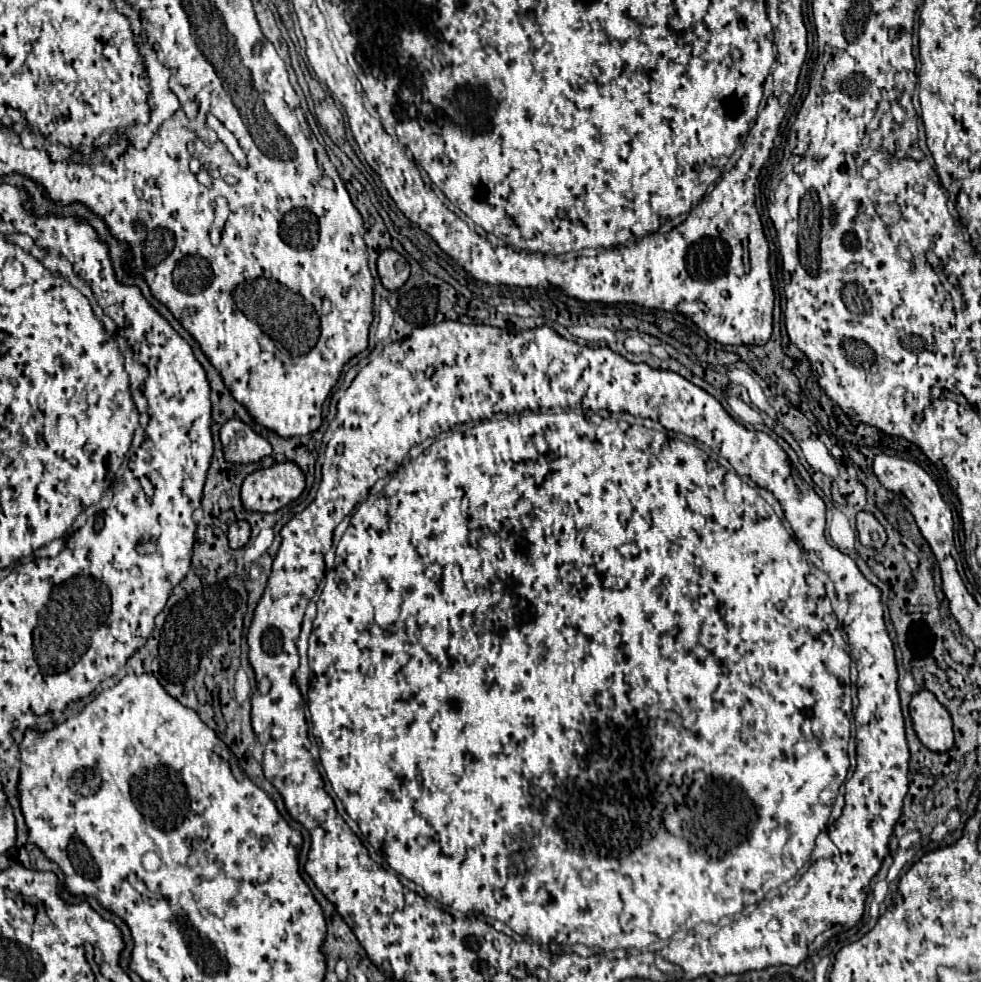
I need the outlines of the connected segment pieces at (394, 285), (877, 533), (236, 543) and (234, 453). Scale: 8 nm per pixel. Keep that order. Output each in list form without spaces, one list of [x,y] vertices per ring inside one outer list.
[[[384,250],[378,258],[378,274],[386,290],[394,292],[404,286],[410,276],[410,266],[404,256],[394,250]]]
[[[860,512],[856,516],[856,532],[858,532],[858,538],[860,542],[866,546],[866,548],[876,548],[880,550],[886,542],[886,532],[884,532],[884,526],[874,518],[874,514],[870,512]]]
[[[238,520],[230,526],[228,530],[228,542],[230,542],[230,548],[238,550],[238,548],[244,548],[246,542],[250,540],[250,524],[246,520]]]
[[[228,420],[220,428],[220,440],[224,458],[234,464],[260,462],[264,456],[272,454],[272,446],[242,420]]]

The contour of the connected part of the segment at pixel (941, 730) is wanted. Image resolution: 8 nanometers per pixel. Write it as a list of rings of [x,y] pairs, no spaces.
[[[920,690],[912,696],[910,716],[920,742],[932,752],[944,752],[954,746],[952,718],[948,710],[928,690]]]

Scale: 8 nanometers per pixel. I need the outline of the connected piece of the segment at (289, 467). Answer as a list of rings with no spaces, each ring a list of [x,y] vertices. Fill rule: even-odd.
[[[294,462],[260,468],[244,478],[242,504],[250,512],[276,512],[304,490],[304,474]]]

